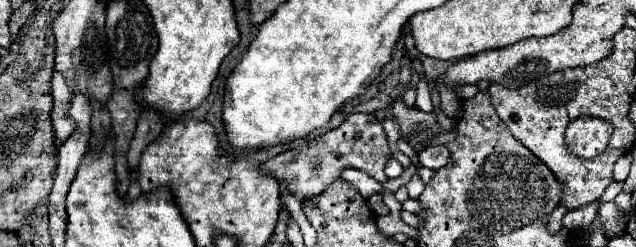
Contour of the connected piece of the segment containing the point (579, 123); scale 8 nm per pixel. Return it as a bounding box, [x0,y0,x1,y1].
[568,116,610,158]

